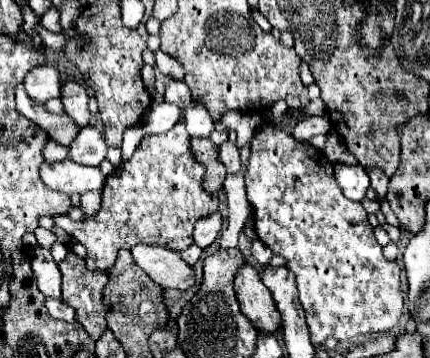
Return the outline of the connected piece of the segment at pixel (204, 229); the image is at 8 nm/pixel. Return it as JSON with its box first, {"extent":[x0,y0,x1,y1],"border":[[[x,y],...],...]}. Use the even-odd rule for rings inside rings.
{"extent":[193,213,221,249],"border":[[[213,213],[209,217],[203,217],[201,221],[197,221],[195,229],[193,229],[193,243],[199,245],[201,249],[209,247],[217,237],[219,237],[219,231],[221,231],[221,213]]]}

